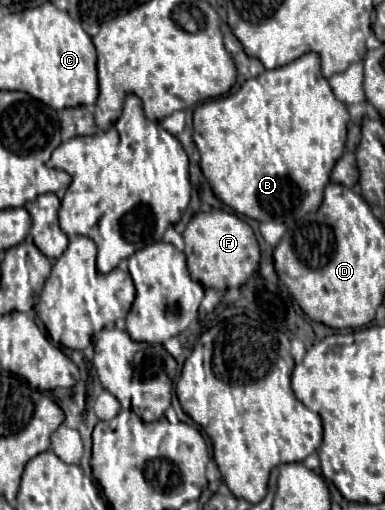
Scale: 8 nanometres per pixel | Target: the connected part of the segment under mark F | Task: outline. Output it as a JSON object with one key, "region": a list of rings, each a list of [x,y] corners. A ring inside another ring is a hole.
{"region":[[[214,209],[208,213],[194,215],[184,231],[184,243],[190,277],[202,287],[218,291],[240,287],[258,269],[260,263],[260,249],[252,227],[238,215],[228,211]]]}

